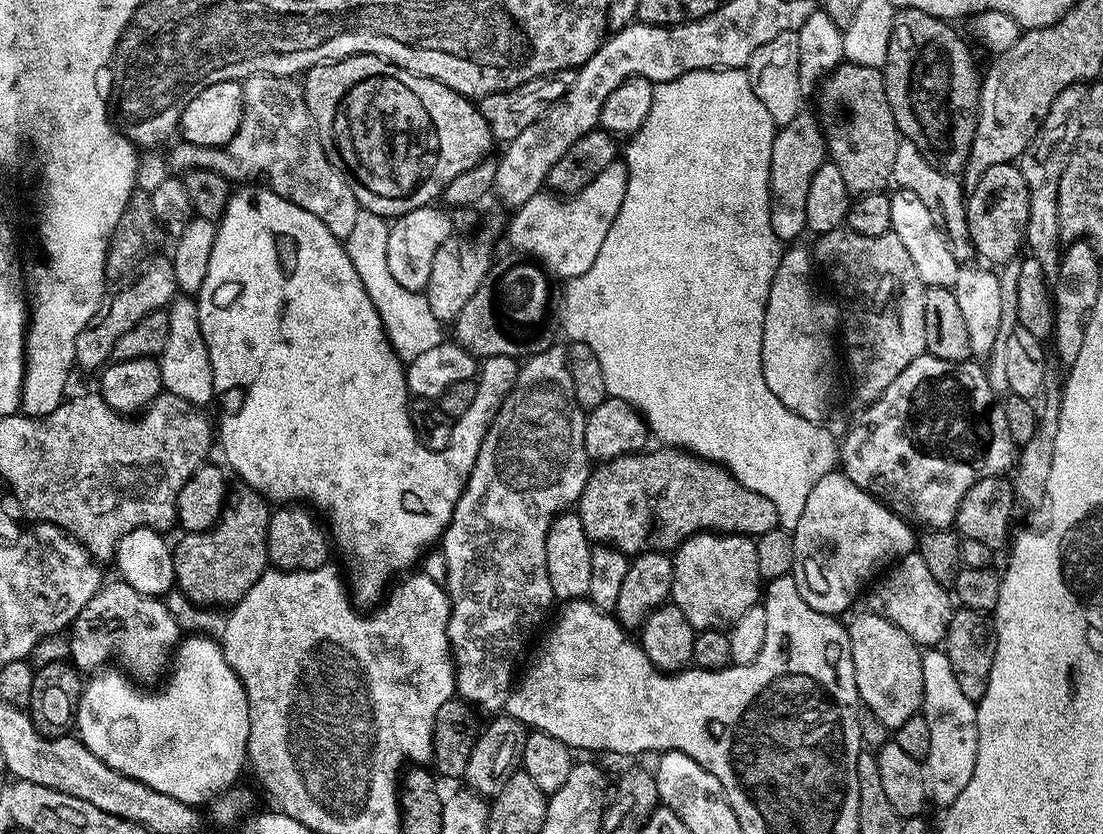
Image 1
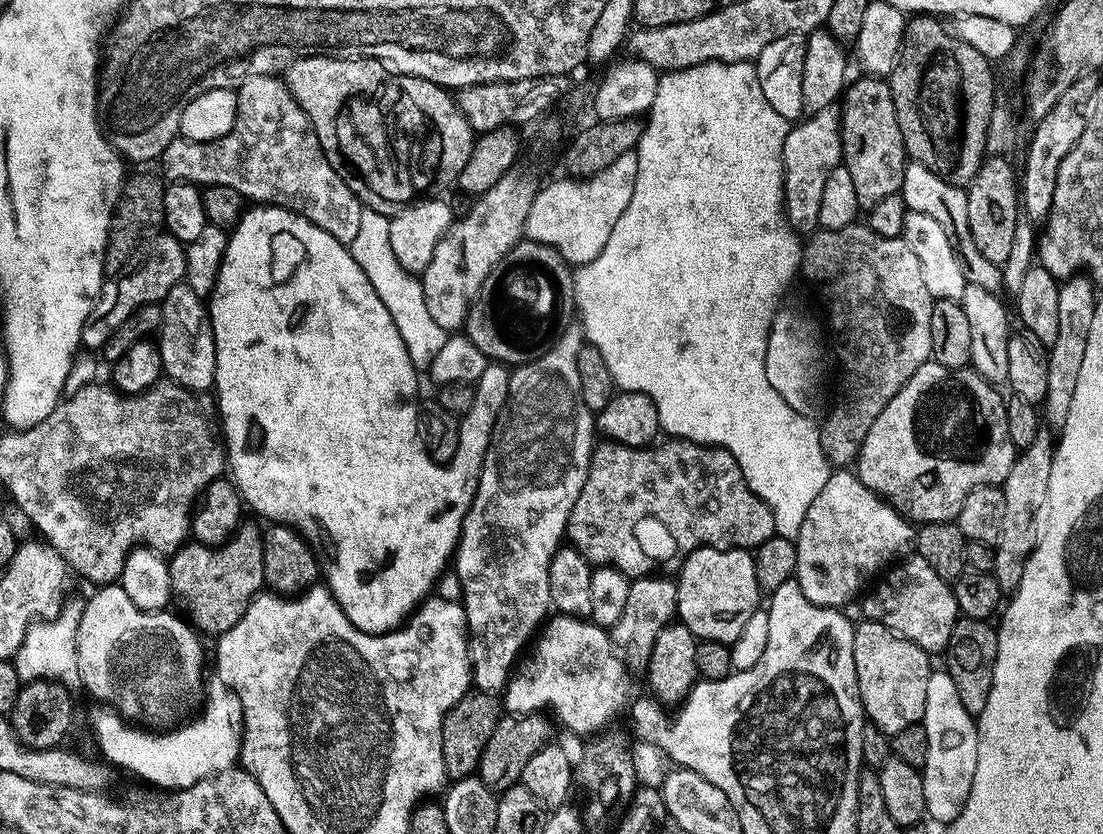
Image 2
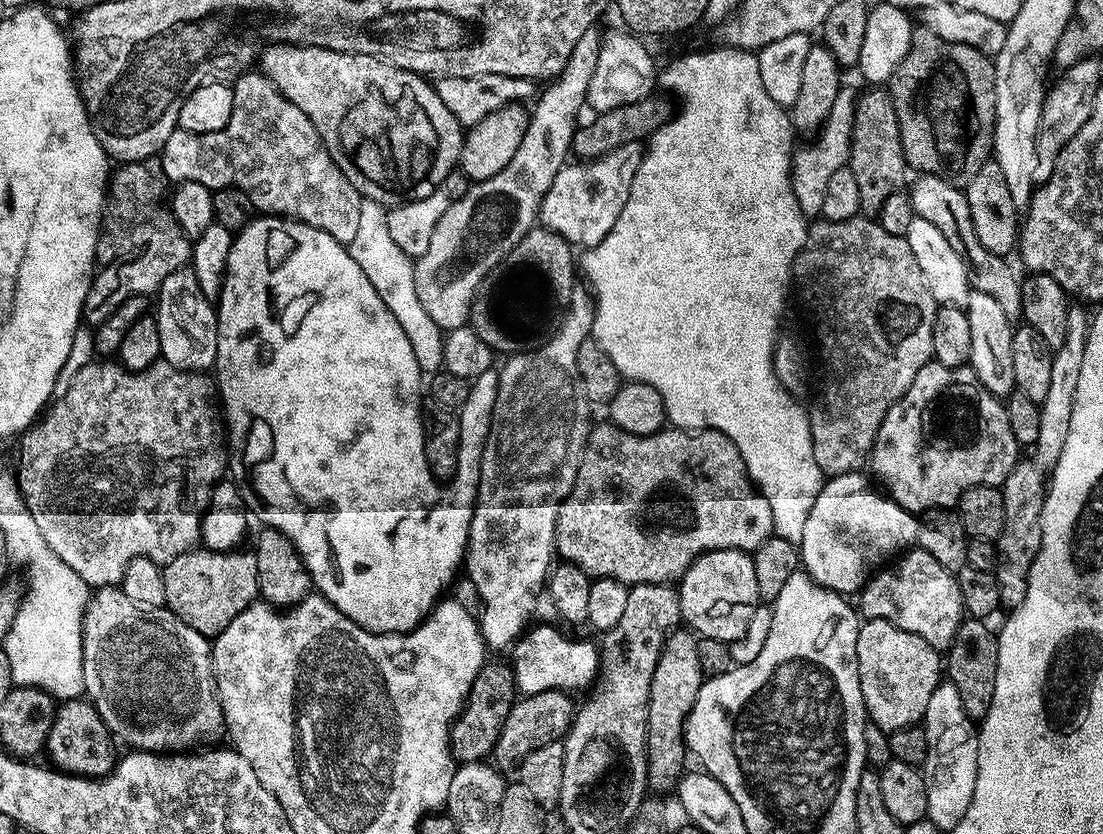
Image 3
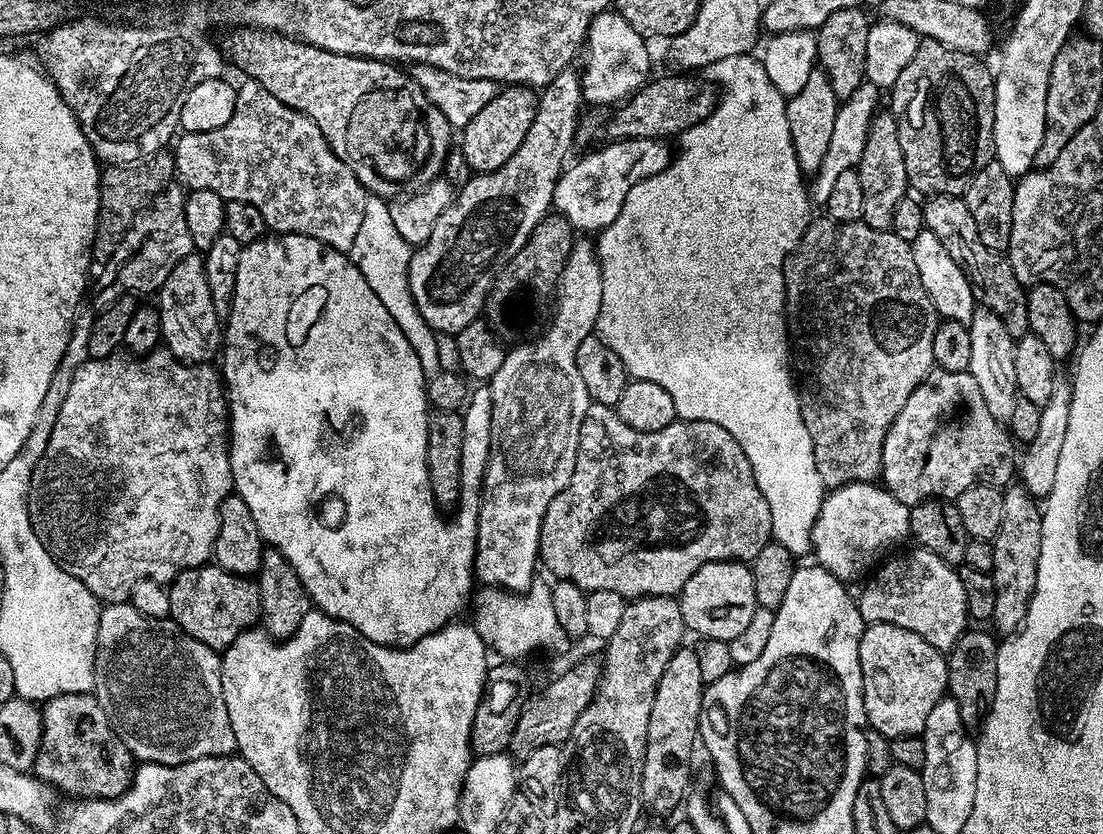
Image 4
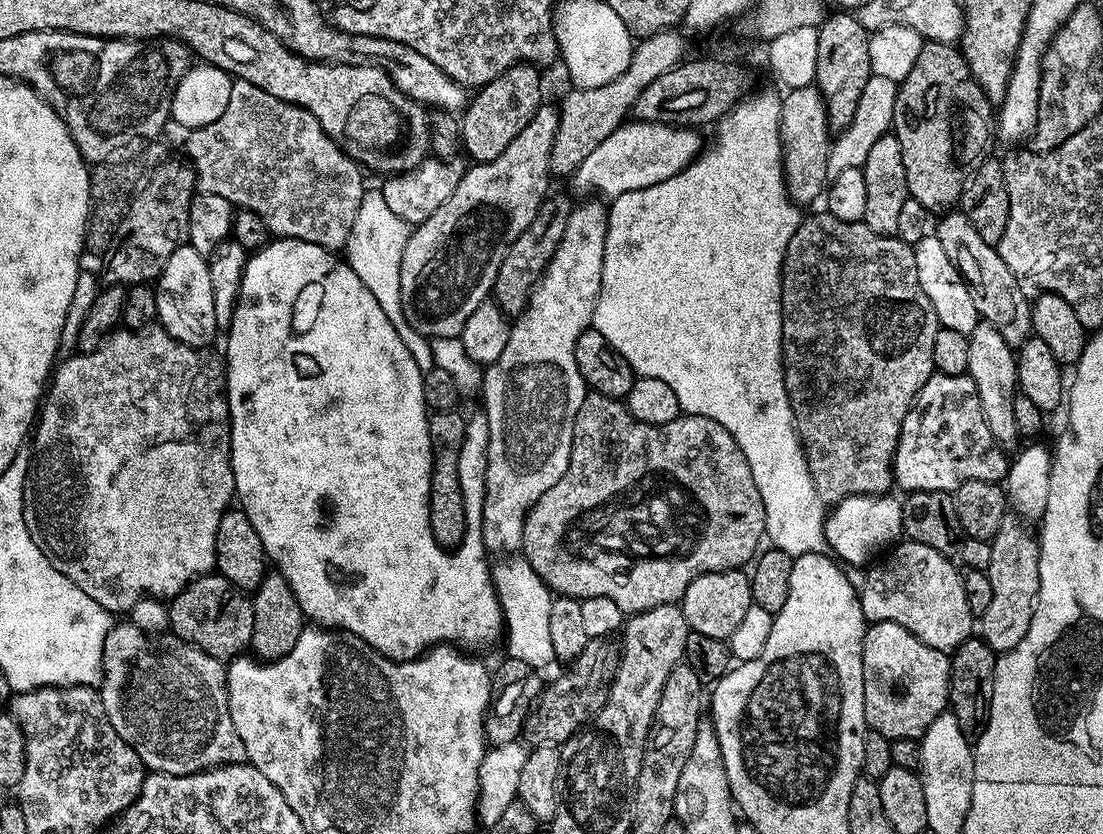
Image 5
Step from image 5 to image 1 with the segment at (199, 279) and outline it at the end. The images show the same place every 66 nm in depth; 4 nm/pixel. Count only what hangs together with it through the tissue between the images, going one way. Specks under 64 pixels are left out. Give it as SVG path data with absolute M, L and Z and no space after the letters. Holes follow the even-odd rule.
M188 294L177 295L166 311L170 318L170 338L166 338L166 346L158 357L163 387L178 398L197 406L213 403L214 378L210 366L210 354L200 329L195 299Z

